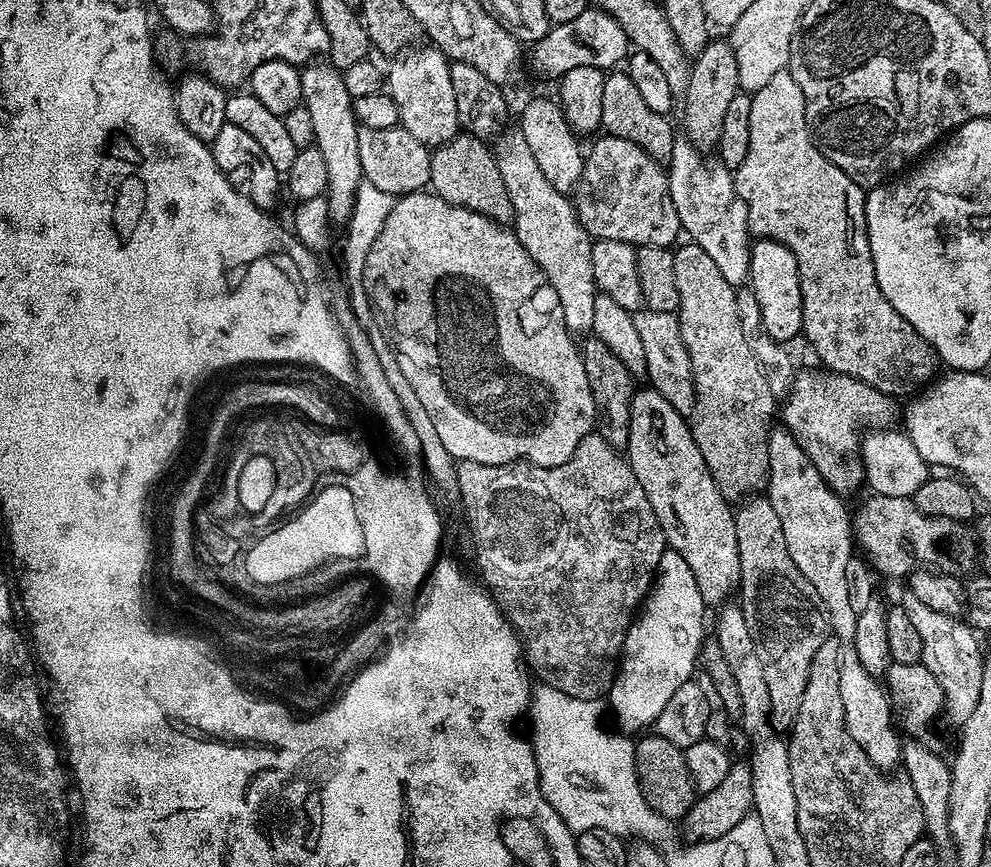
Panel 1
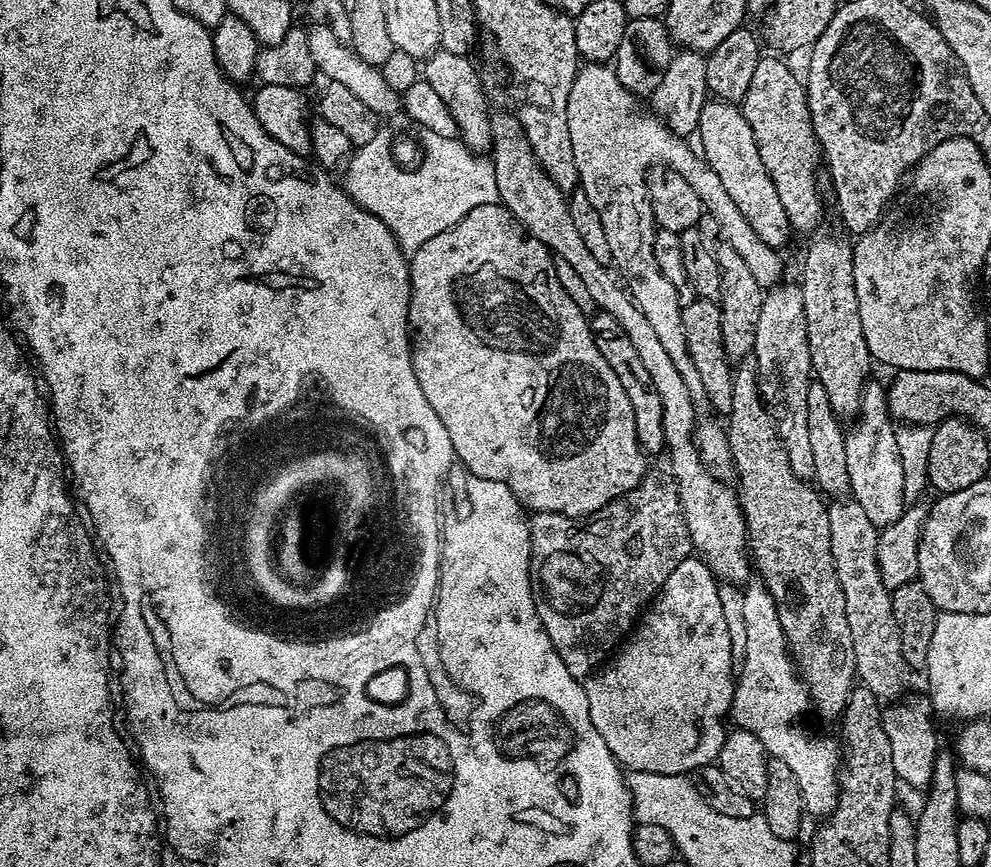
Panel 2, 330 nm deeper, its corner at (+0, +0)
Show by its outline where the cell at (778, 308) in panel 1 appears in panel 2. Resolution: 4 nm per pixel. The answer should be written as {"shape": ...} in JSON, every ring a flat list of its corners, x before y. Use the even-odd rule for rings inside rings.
{"shape":[[722,100,705,103,700,114,699,136,702,159,714,174,718,174,726,194,730,194,734,206,738,206,746,222,750,222,754,234,758,234,766,246,783,249,788,236,793,235,792,223,786,218,786,209,778,198,778,190,774,190,770,174,766,174,766,166,762,166,762,154,758,154,758,142,754,142,754,130,750,130,750,122,746,122,743,111]]}

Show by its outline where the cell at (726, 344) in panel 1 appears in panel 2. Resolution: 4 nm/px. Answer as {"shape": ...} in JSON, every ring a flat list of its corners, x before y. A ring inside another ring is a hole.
{"shape":[[702,215,698,218,695,227,700,231,704,243,711,247,718,262,718,270,722,270,722,290,718,301,722,314,722,346,729,361,749,359,752,356,754,338,758,330,758,314,762,314,765,289,761,288,758,280,754,278,750,266,746,266,742,254,736,253,734,246,730,246,727,239,721,238,718,218]]}

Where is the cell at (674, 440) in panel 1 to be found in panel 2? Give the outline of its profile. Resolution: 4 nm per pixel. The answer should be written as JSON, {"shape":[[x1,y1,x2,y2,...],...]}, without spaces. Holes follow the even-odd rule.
{"shape":[[597,311,591,317,592,335,596,337,598,354,606,358,606,366,614,370,618,382,622,382,622,390,626,390,626,398,630,398,630,406,634,410,634,426,638,434,638,442,645,453,663,453,664,427,662,426,662,398,658,398,658,390,650,382,650,374,646,374,646,366,642,366,642,358,638,358,638,350,630,343,630,338,616,322,605,312]]}

